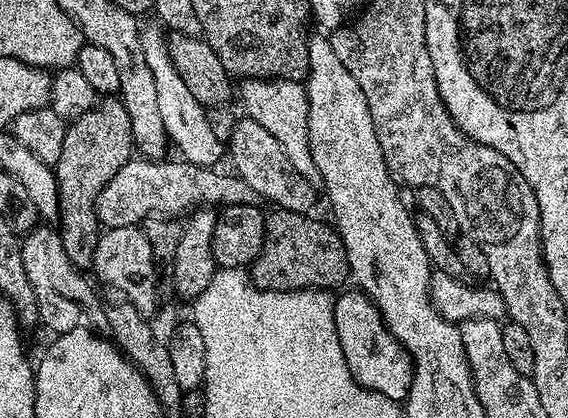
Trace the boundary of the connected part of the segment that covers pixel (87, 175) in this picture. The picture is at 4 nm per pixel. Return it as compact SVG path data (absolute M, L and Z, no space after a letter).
M104 97L96 106L67 124L62 153L54 165L56 184L60 194L58 230L62 249L75 267L91 268L94 249L102 234L100 220L96 217L96 199L106 189L110 177L134 157L132 118L116 97Z

